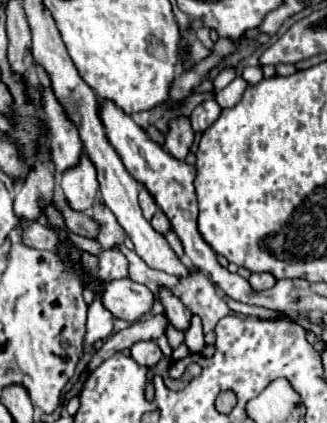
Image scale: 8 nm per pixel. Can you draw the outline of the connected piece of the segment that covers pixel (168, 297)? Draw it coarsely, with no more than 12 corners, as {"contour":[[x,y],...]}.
{"contour":[[161,287],[161,303],[169,323],[187,331],[193,313]]}

